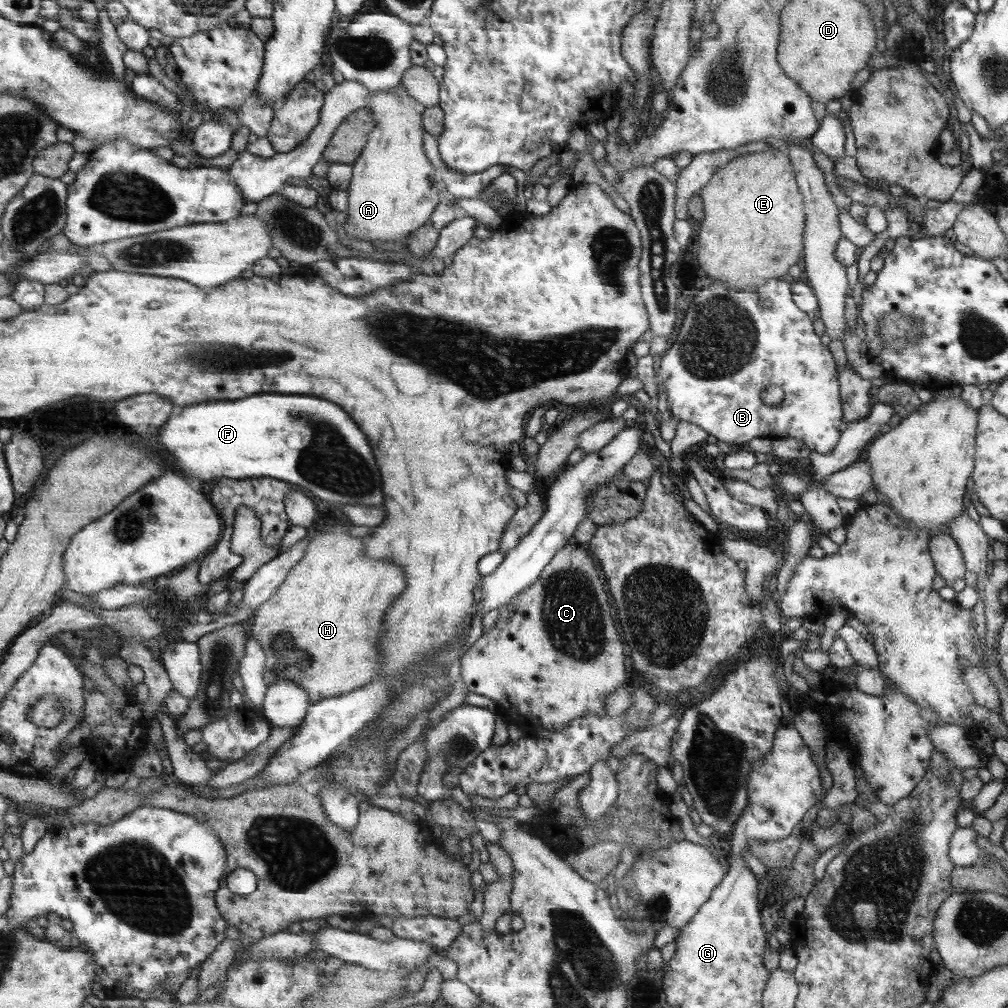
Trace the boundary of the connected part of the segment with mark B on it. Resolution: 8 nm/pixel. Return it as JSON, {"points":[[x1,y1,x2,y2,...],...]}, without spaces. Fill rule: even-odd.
{"points":[[767,280,762,286,752,286,749,288,728,288,723,282,712,281,708,288,703,288,696,293,696,296,690,300,690,305,686,310,680,334,672,344,672,347,662,354,660,363,660,372,656,376,655,383,662,381,666,387,668,395,668,405,672,416,679,420,697,424,702,430,708,434,716,436,717,440,726,442,730,446,739,444,746,446,752,438,769,438,780,439,786,437,795,437,796,440,802,440,804,444,808,444,811,450,822,454,830,454,835,450,840,440,840,426,842,426,842,409,843,400,840,400,842,392,838,392,838,370,834,364,832,354,828,352,828,348,824,348,820,344,820,338,814,334,812,328,812,320,807,312,802,312,792,298,791,284,781,280],[778,385,783,388,784,398,778,406,768,405,762,397,763,390,769,386]]}

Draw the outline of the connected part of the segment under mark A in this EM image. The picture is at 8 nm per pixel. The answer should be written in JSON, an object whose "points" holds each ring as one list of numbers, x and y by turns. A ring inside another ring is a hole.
{"points":[[402,84,394,91,372,94,367,100,366,107,375,117,376,129,367,139,367,146,359,159,353,164,353,177,348,188,347,219,342,228,349,238,368,240,368,242,397,242,415,233,430,218,436,205,440,203,440,194,434,182,434,168,430,160,424,156,422,148,422,108]]}

